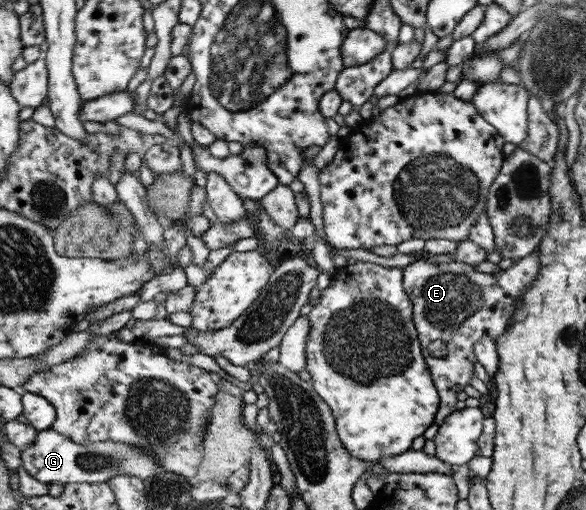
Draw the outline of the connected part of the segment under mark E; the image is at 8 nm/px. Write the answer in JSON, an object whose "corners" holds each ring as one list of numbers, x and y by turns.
{"corners":[[537,248,530,254,515,260,511,267,493,273,478,272,473,269,473,265,454,260,438,265,420,259,404,268,405,289,413,302,414,325,417,327,426,363,433,372,438,391,441,392,441,408,437,412,436,425,444,424,445,418,455,410,456,393,462,391,465,386,470,386,470,381,474,378,473,364,476,361,474,346,482,338,496,340,509,332,515,304,527,286,535,281,533,278,537,275,538,269,540,266]]}

